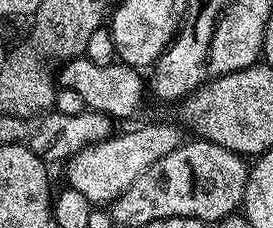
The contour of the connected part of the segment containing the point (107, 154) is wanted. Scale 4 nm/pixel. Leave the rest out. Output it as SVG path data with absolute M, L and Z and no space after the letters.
M166 121L160 122L159 125L146 125L143 129L134 129L131 133L120 133L110 136L106 141L87 146L86 149L69 158L65 166L66 177L70 180L67 181L69 188L80 191L80 195L84 195L84 199L88 199L95 207L109 206L124 191L128 191L128 187L132 187L132 183L136 183L136 179L140 179L140 175L144 175L144 171L148 171L148 167L152 167L156 159L164 159L168 151L176 151L176 147L184 141L181 131Z

